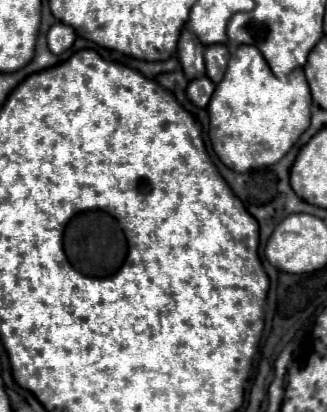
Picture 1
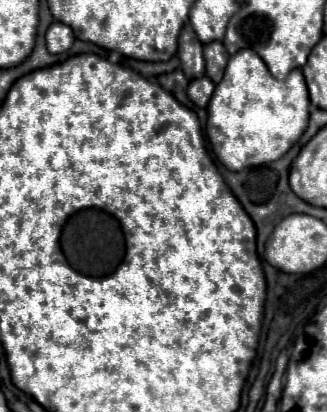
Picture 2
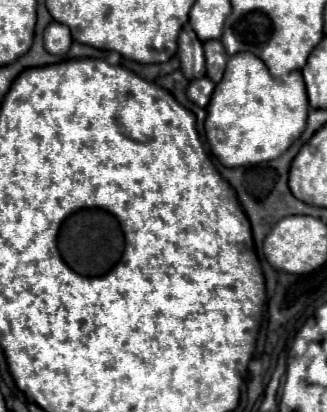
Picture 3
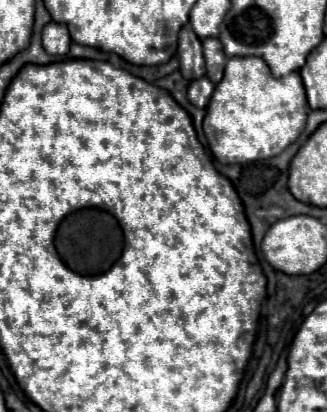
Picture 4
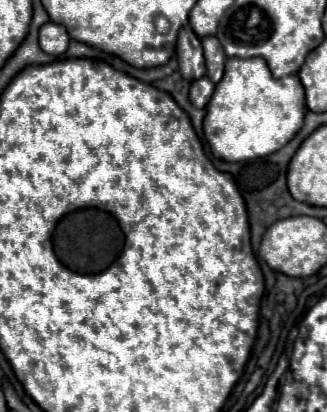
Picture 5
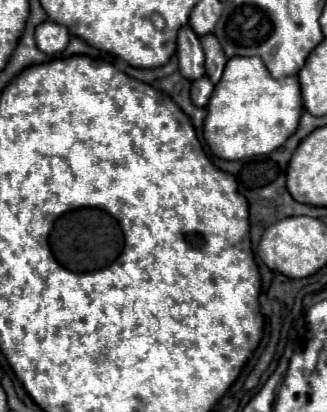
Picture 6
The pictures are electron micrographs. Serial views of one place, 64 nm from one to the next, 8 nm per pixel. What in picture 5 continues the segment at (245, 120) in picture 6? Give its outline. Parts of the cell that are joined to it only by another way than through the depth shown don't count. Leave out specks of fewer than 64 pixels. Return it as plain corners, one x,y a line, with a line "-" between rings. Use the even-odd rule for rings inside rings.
228,58
224,76
206,106
204,138
216,158
242,162
270,156
302,128
306,114
304,88
298,76
274,78
260,58

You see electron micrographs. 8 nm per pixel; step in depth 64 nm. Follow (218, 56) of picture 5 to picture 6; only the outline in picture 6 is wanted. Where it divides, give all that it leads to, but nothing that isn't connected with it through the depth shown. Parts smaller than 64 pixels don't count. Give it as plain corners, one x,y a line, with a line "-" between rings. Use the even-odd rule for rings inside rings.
206,34
200,38
202,42
202,48
204,48
204,54
206,54
206,76
218,84
220,76
222,76
222,70
224,70
224,64
226,64
226,56
224,56
224,50
220,48
220,42
216,40
214,34

